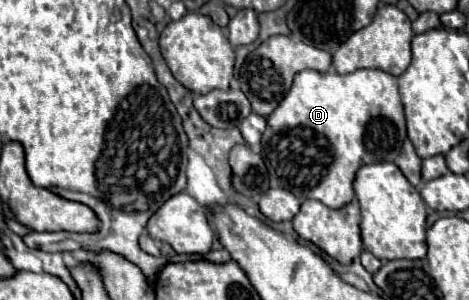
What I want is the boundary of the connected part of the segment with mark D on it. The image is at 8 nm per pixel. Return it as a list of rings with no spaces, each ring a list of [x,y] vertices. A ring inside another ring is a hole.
[[[304,69],[294,77],[290,93],[286,93],[286,97],[268,117],[262,139],[262,159],[268,167],[268,177],[274,187],[288,189],[300,201],[316,199],[332,209],[340,209],[354,199],[352,181],[356,171],[368,163],[394,161],[402,151],[404,139],[404,109],[398,93],[398,79],[394,75],[380,69],[358,69],[350,75]]]

